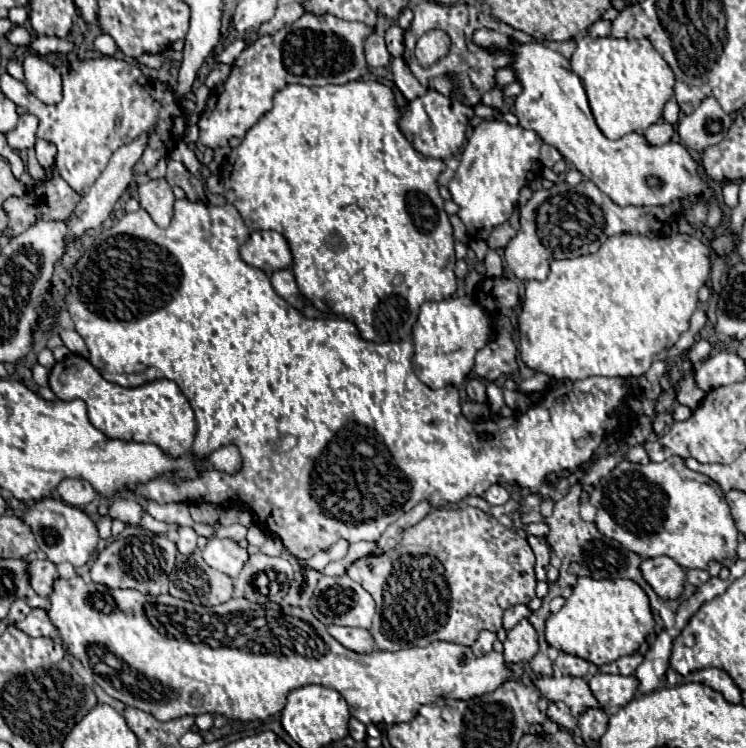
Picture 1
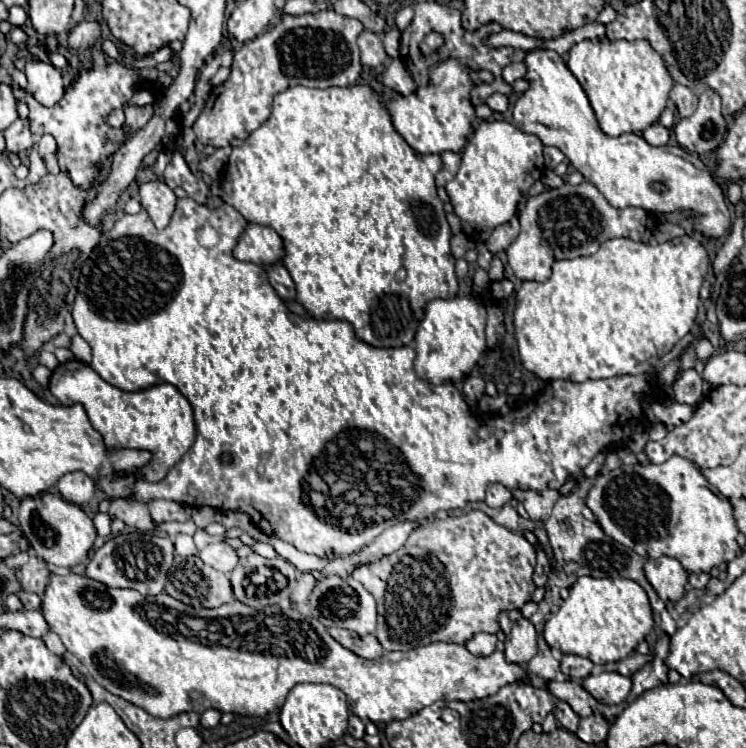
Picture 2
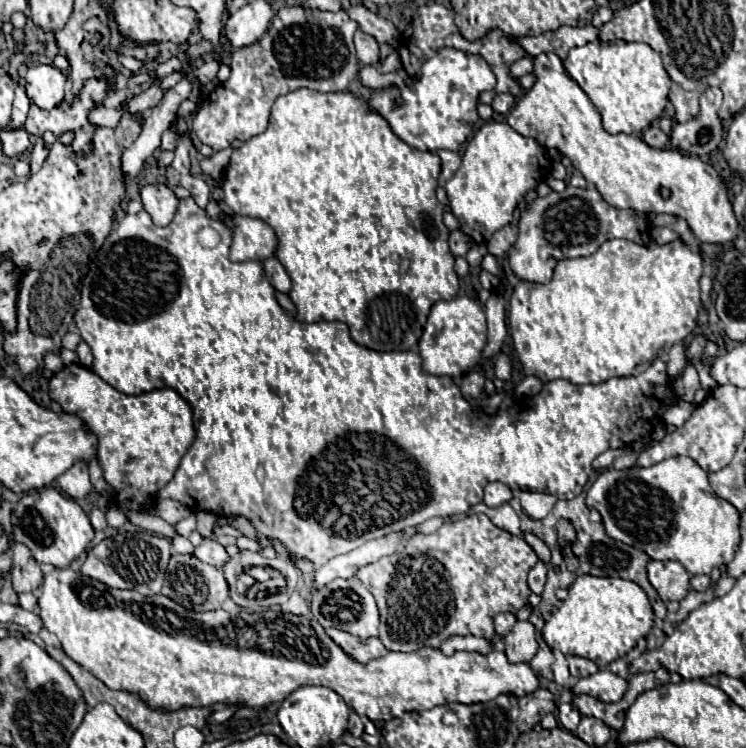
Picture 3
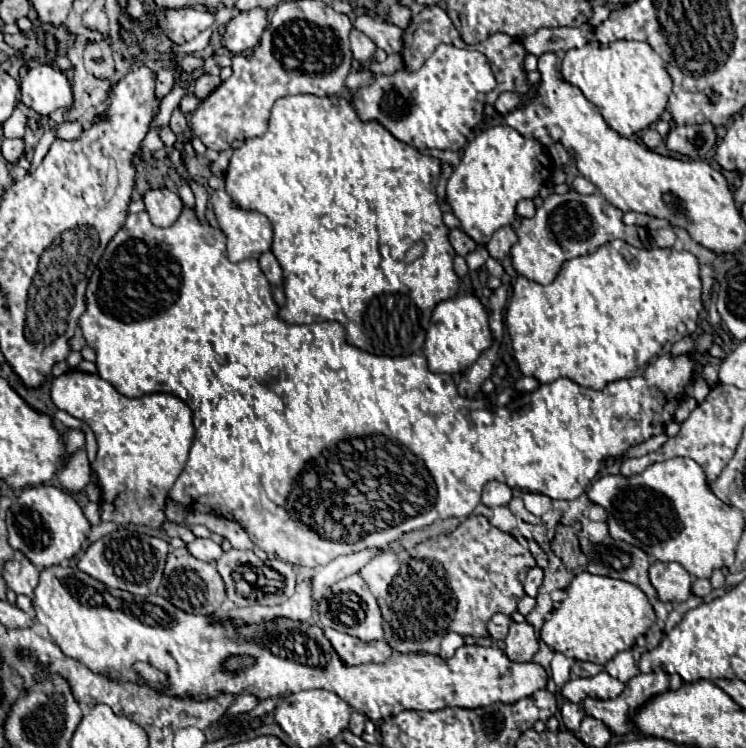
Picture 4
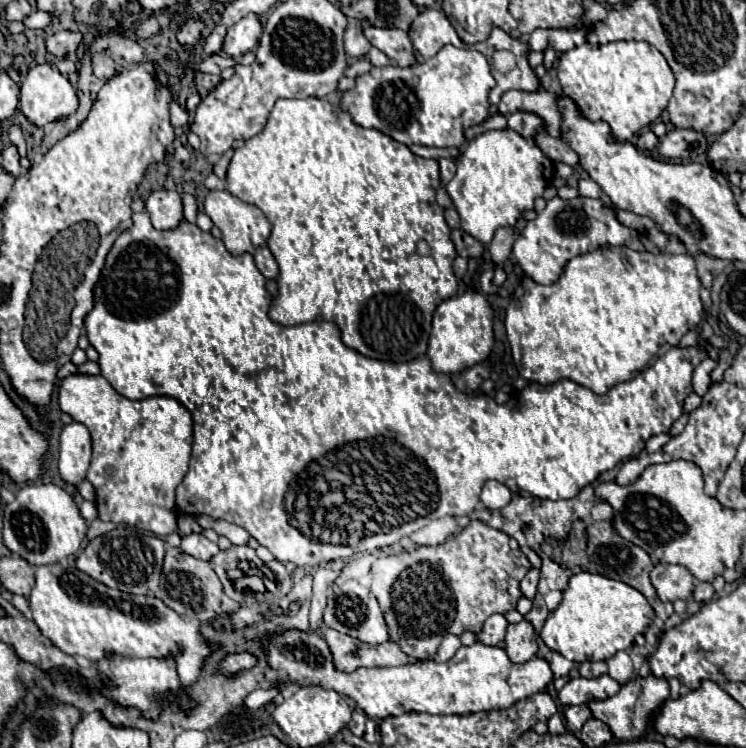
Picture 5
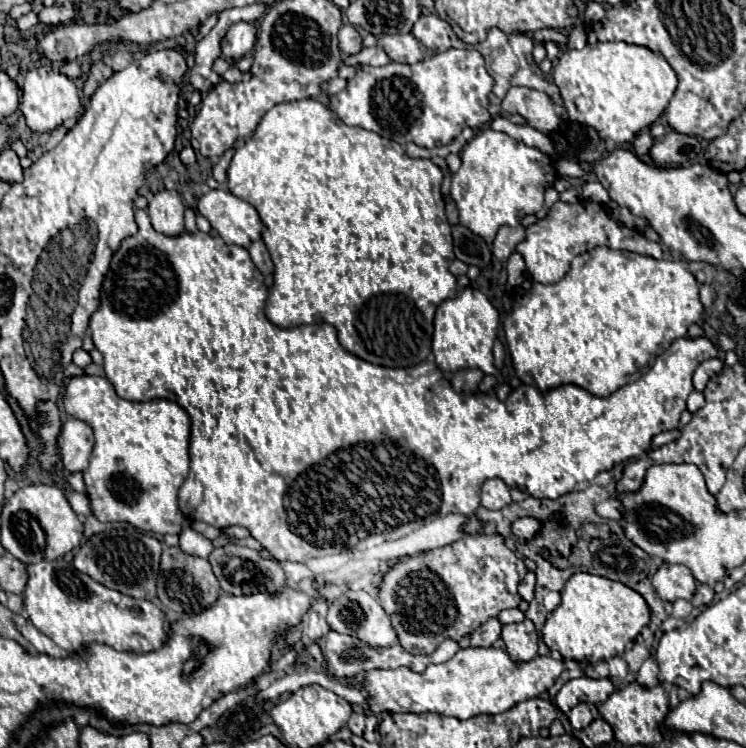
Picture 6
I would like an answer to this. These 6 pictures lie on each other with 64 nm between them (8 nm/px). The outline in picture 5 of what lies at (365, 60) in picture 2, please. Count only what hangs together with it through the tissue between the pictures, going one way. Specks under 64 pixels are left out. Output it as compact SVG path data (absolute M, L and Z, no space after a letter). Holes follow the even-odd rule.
M350 20L348 28L346 28L344 48L346 48L348 56L352 56L352 58L364 58L368 54L368 50L372 48L370 42L366 42L366 36L362 34L362 28L356 20Z

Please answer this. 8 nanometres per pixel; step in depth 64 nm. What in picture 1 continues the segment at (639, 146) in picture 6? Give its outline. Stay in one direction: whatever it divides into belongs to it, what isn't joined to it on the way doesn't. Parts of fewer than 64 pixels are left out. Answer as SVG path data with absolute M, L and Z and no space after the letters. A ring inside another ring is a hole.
M660 120L660 122L656 122L656 124L652 124L648 130L646 130L646 138L648 138L648 142L650 144L666 144L666 142L670 142L670 138L674 136L674 126L672 124L668 124L668 122L664 122L664 120Z

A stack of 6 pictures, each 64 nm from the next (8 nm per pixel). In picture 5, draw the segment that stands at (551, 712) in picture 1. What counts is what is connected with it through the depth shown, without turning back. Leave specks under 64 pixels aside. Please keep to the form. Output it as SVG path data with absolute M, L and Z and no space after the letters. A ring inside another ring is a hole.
M578 704L578 706L566 706L564 708L564 722L568 726L570 732L576 732L584 726L584 722L592 718L592 712L586 704Z

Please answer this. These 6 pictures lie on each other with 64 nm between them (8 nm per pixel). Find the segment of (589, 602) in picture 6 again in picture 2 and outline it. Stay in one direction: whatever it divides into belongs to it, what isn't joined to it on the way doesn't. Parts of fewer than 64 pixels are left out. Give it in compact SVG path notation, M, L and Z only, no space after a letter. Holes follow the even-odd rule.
M582 576L570 588L570 596L564 600L560 610L546 622L544 640L550 648L558 648L564 654L584 656L594 664L604 666L630 656L652 626L652 608L640 584L630 578Z

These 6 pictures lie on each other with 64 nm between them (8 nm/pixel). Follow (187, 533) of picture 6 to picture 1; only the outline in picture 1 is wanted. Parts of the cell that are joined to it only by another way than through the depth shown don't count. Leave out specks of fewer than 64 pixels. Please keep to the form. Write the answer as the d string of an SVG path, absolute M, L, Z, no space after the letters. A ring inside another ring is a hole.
M210 538L206 548L202 550L202 558L208 566L212 566L218 572L228 574L230 578L238 578L244 564L248 562L248 550L242 548L232 538Z

